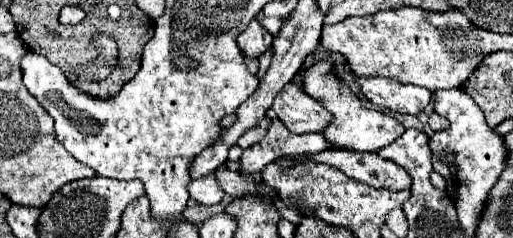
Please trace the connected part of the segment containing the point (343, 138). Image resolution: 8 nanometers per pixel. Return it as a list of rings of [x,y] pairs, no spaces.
[[[331,58],[315,60],[309,68],[301,68],[297,76],[301,80],[301,88],[315,100],[321,100],[321,104],[325,104],[329,112],[333,112],[333,124],[329,124],[329,128],[325,128],[323,132],[323,136],[329,140],[329,144],[333,144],[333,148],[377,152],[383,146],[395,142],[405,132],[405,126],[391,114],[365,108],[361,98],[343,80],[337,78],[337,74],[333,72]]]

